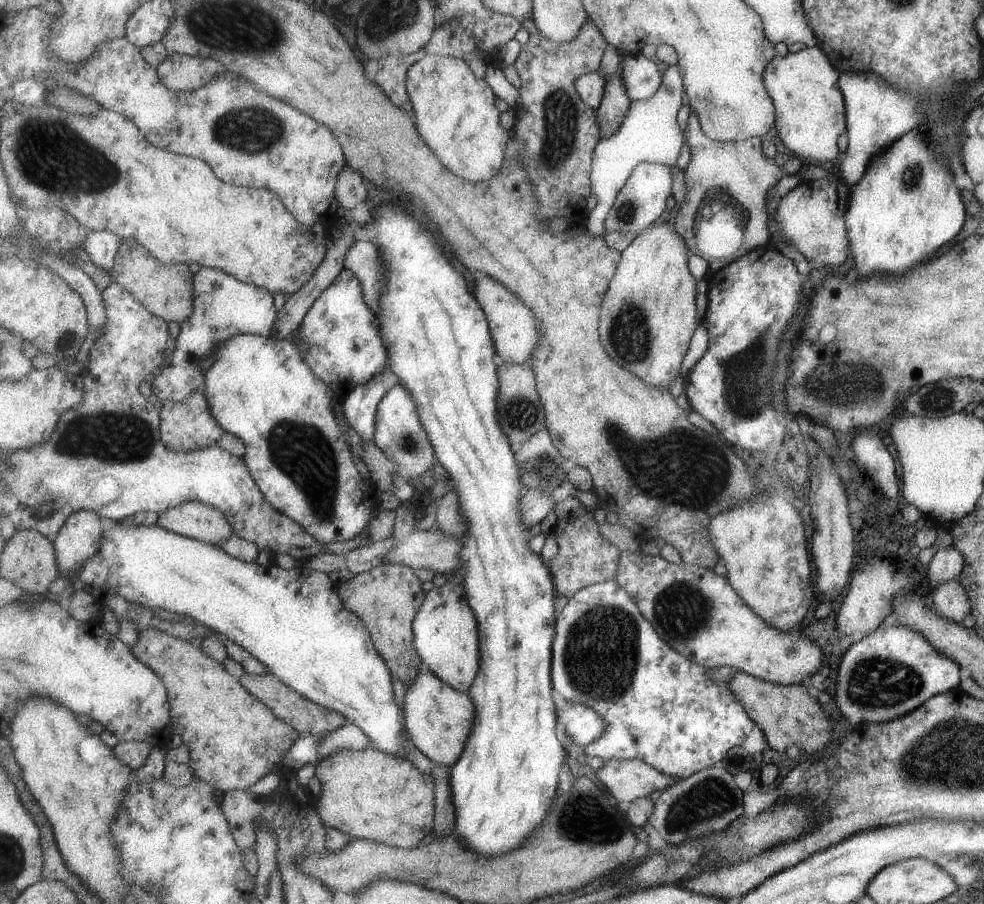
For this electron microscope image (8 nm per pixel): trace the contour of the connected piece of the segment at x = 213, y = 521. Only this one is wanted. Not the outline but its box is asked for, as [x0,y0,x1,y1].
[158,501,235,545]

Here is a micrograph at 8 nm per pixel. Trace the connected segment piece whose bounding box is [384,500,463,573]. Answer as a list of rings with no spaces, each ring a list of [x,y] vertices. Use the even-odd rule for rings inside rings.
[[[409,500],[400,503],[395,508],[395,518],[392,526],[393,536],[396,545],[386,553],[384,562],[403,564],[408,567],[429,568],[435,573],[453,572],[459,570],[463,566],[461,562],[461,548],[463,542],[455,536],[449,536],[445,532],[441,532],[439,528],[432,528],[429,531],[415,530],[414,508],[411,507]]]

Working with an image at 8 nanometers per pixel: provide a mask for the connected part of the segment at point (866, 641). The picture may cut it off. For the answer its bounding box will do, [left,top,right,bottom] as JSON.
[833,625,957,724]

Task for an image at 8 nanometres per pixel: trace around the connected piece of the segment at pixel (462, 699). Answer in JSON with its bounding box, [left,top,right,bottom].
[404,669,477,767]

